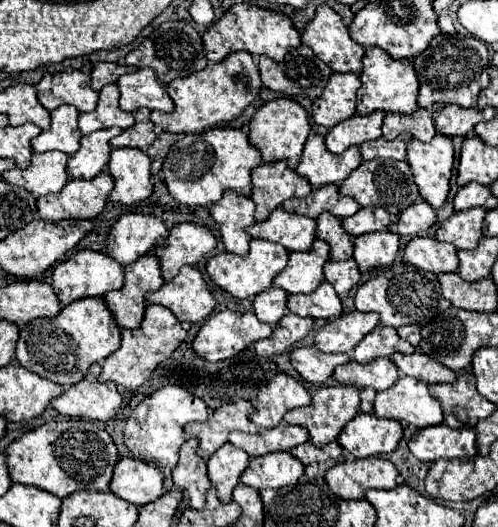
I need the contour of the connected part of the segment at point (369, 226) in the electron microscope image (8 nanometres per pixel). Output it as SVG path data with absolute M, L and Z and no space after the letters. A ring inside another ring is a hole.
M358 209L358 213L354 213L352 217L342 219L342 227L352 237L386 229L386 225L374 217L372 209Z

